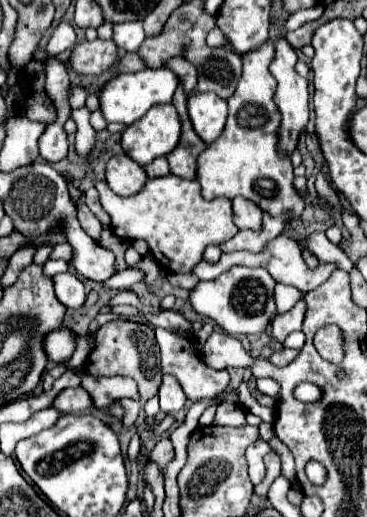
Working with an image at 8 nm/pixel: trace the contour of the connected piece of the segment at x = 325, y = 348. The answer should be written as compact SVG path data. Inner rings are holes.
M336 325L319 329L314 336L314 345L322 358L338 364L344 356L344 340L341 330Z

